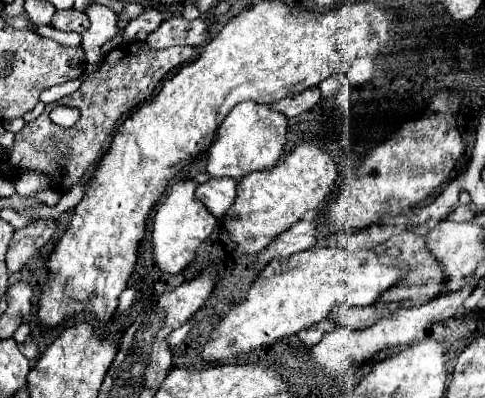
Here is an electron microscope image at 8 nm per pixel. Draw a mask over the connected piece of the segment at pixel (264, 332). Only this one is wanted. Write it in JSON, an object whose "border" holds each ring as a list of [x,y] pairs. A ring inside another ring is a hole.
{"border":[[[314,245],[284,261],[272,261],[260,271],[260,277],[250,285],[244,299],[234,303],[212,329],[210,341],[202,347],[200,355],[206,363],[222,363],[228,357],[240,357],[258,347],[268,347],[274,341],[296,335],[312,323],[326,319],[326,315],[342,303],[374,303],[376,297],[392,287],[404,273],[406,271],[400,267],[382,265],[372,249],[350,253],[348,249]]]}

